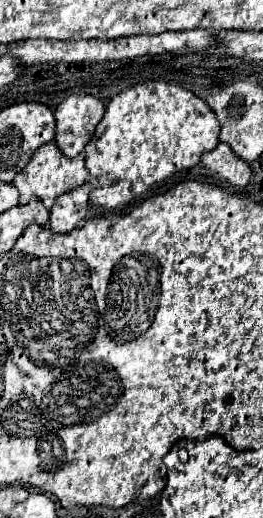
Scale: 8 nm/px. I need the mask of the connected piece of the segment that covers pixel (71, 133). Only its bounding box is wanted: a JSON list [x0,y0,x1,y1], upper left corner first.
[55,95,105,157]

